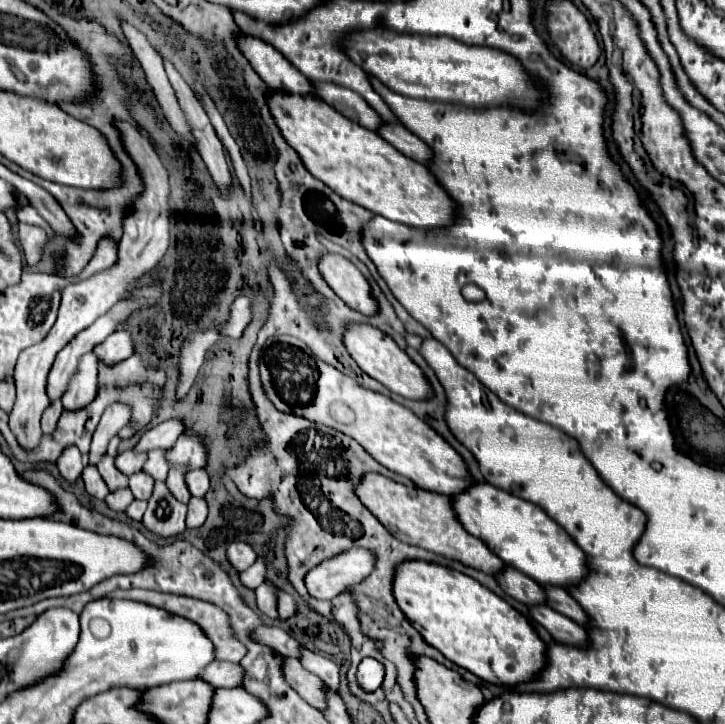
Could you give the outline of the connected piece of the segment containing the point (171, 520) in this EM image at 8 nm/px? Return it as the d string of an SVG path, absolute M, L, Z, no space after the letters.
M166 480L154 484L148 508L144 512L144 526L160 536L178 536L186 528L186 504L176 500L166 486Z

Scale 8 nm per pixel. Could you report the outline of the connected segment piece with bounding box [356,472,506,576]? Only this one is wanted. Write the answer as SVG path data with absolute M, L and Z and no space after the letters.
M374 472L362 478L362 484L356 488L356 494L362 500L362 504L384 524L384 528L404 544L430 550L450 560L458 560L464 566L476 568L490 576L496 576L506 566L498 556L490 552L490 548L480 538L474 538L460 524L456 510L452 506L452 498L448 496L424 492L422 488L416 488L416 486L404 486Z

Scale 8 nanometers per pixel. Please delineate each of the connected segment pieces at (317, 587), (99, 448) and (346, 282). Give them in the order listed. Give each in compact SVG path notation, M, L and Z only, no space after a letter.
M348 548L306 574L306 588L320 600L332 600L344 590L360 584L374 570L374 552L368 548Z
M116 402L116 404L110 404L106 410L104 410L104 416L94 432L94 438L92 438L92 448L90 448L90 464L96 464L100 460L100 456L106 452L108 448L108 442L114 434L120 432L120 428L124 424L130 422L130 414L132 414L132 408L130 404L124 404L124 402Z
M326 254L320 258L320 272L328 286L352 308L364 316L378 314L378 302L372 296L368 280L360 270L338 254Z

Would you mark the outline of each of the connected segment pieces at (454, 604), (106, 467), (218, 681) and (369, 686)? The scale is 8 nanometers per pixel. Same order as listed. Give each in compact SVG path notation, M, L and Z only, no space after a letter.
M424 560L402 562L394 578L394 596L430 646L490 684L518 686L536 680L548 664L548 650L536 628L506 600L462 572Z
M104 454L104 460L100 460L100 464L98 464L98 472L100 472L102 478L108 482L108 488L110 488L110 490L116 490L116 488L122 488L122 486L128 484L128 476L122 474L122 472L116 468L114 460L116 460L114 456Z
M216 660L216 664L210 664L200 678L210 682L214 688L236 688L240 686L240 680L244 680L244 668L240 668L238 662L232 664L226 660Z
M364 658L358 666L358 682L364 690L376 690L384 680L384 664L376 658Z

